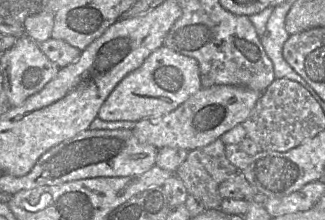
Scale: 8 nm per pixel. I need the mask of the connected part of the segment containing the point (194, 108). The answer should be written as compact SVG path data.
M229 85L201 88L161 118L136 122L132 132L140 142L153 145L158 150L172 147L191 151L212 143L236 125L242 124L249 117L262 93Z

